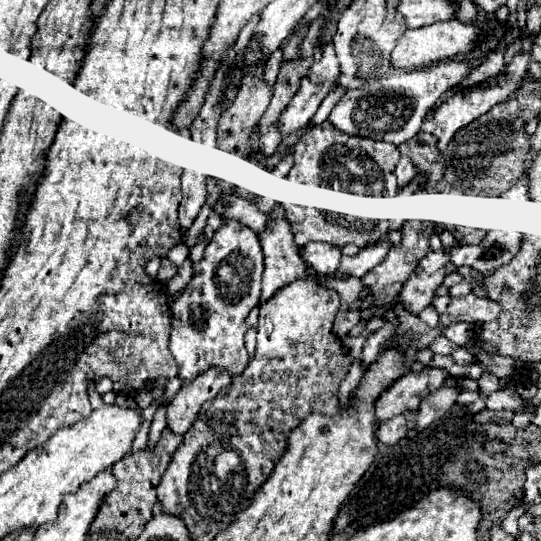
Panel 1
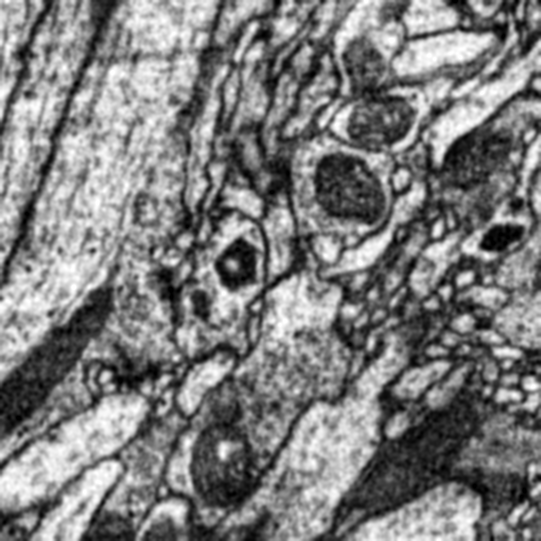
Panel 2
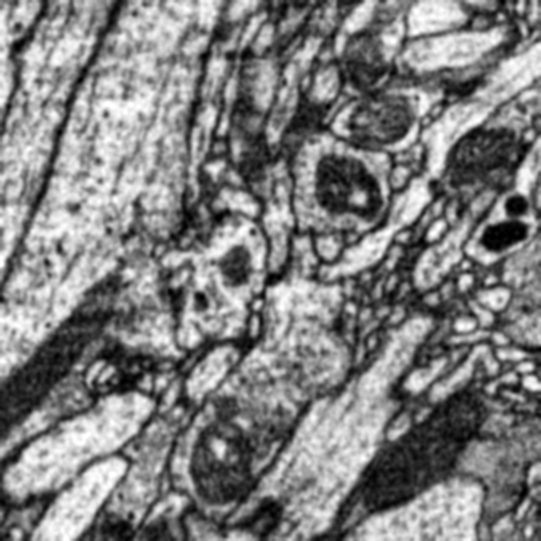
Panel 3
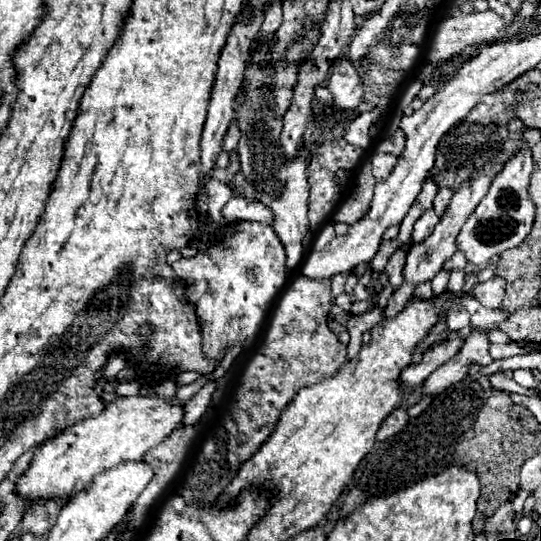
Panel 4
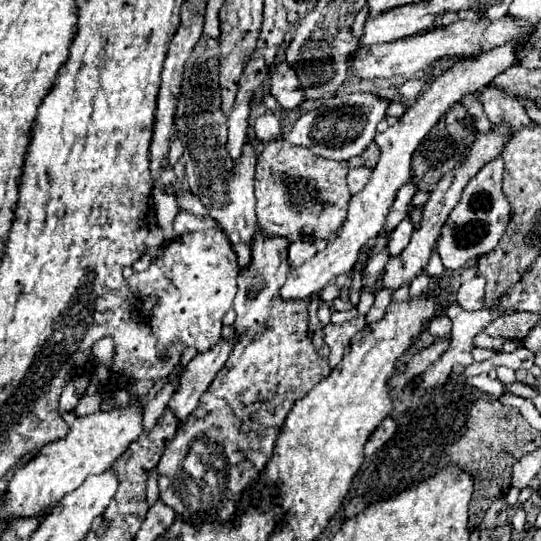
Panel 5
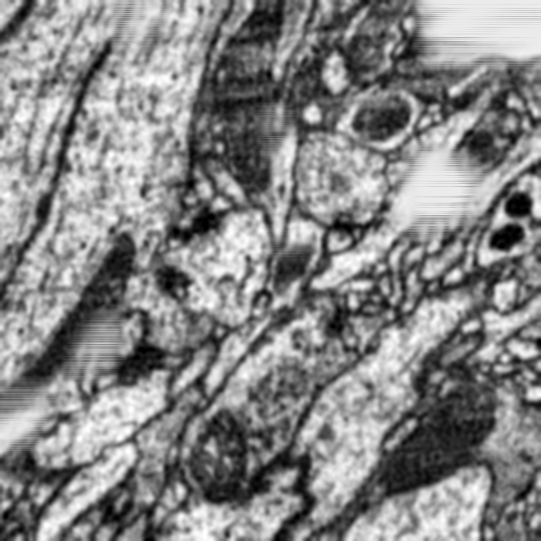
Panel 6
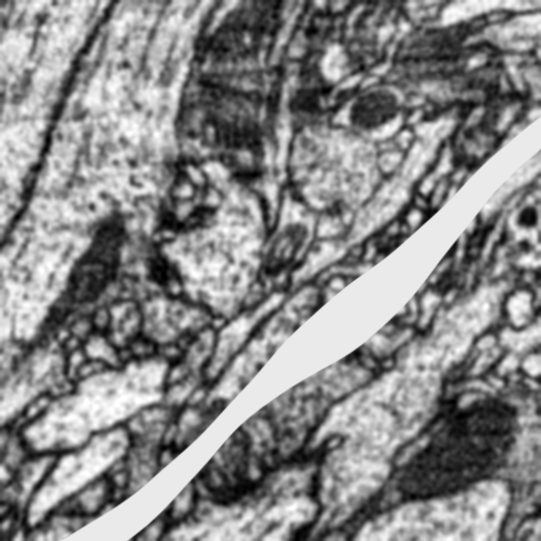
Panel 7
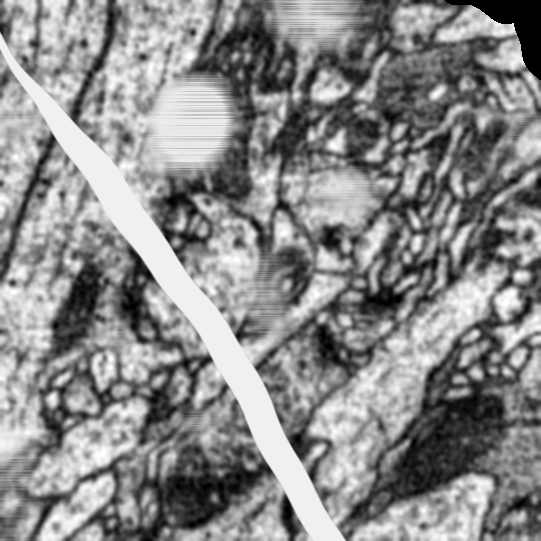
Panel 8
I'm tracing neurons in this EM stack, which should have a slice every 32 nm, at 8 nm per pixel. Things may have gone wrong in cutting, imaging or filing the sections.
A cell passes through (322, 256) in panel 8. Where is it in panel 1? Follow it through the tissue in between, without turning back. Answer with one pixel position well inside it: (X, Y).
(325, 258)

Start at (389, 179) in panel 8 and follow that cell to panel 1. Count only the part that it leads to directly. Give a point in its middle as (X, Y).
(406, 169)

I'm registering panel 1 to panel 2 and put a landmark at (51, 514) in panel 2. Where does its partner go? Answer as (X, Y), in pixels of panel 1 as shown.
(48, 525)

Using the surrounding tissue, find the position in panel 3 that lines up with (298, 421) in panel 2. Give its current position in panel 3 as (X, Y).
(298, 421)

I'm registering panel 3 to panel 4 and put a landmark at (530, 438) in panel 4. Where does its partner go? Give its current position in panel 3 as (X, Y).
(536, 442)

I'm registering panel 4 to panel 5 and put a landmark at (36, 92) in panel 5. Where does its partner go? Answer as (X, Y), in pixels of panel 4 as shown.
(90, 66)

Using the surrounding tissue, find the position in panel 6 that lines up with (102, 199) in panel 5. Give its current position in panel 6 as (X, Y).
(141, 174)

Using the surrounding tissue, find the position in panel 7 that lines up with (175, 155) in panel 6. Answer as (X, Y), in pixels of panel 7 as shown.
(165, 143)

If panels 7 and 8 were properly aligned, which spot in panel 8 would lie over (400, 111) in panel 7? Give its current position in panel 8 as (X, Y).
(390, 137)

